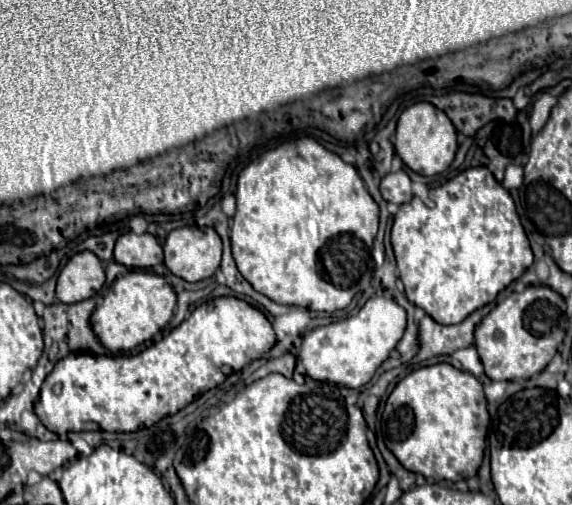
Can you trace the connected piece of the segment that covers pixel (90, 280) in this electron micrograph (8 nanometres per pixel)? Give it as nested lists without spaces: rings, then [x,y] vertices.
[[[81,251],[69,259],[57,279],[57,297],[61,303],[77,303],[93,297],[105,283],[105,269],[91,251]]]

